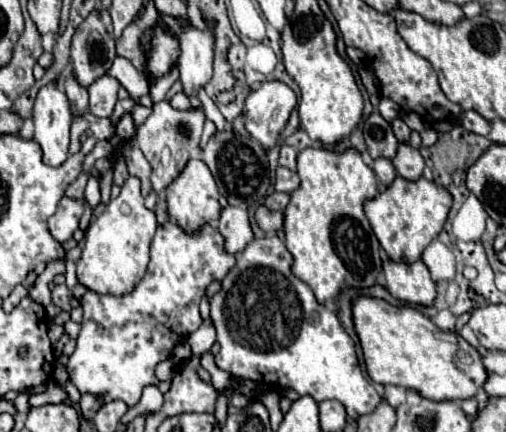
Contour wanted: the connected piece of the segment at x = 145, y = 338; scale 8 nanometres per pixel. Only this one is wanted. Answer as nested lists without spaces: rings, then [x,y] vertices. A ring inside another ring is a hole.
[[[168,221],[164,225],[158,225],[158,231],[150,247],[148,269],[140,283],[134,287],[134,291],[124,293],[120,297],[86,291],[86,295],[82,297],[84,319],[80,335],[76,339],[76,351],[70,355],[66,363],[68,375],[80,393],[104,395],[104,401],[122,399],[128,407],[134,407],[140,401],[142,389],[146,385],[158,385],[154,367],[160,361],[168,359],[172,349],[178,343],[186,341],[188,335],[202,325],[198,305],[206,293],[206,287],[212,281],[222,281],[236,263],[232,255],[226,255],[226,251],[222,251],[222,243],[224,243],[222,235],[210,223],[206,223],[200,231],[188,233],[178,223]]]

